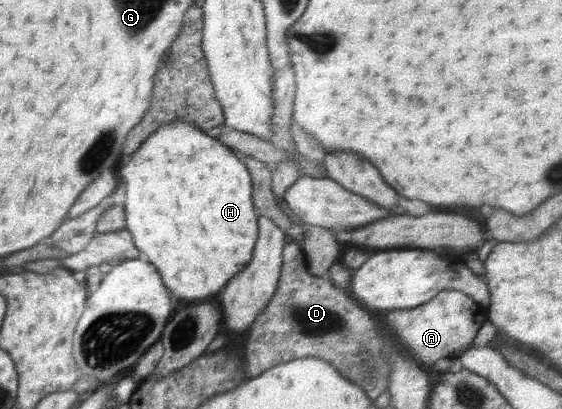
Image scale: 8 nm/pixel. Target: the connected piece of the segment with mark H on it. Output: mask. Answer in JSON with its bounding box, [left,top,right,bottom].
[115,120,258,303]

